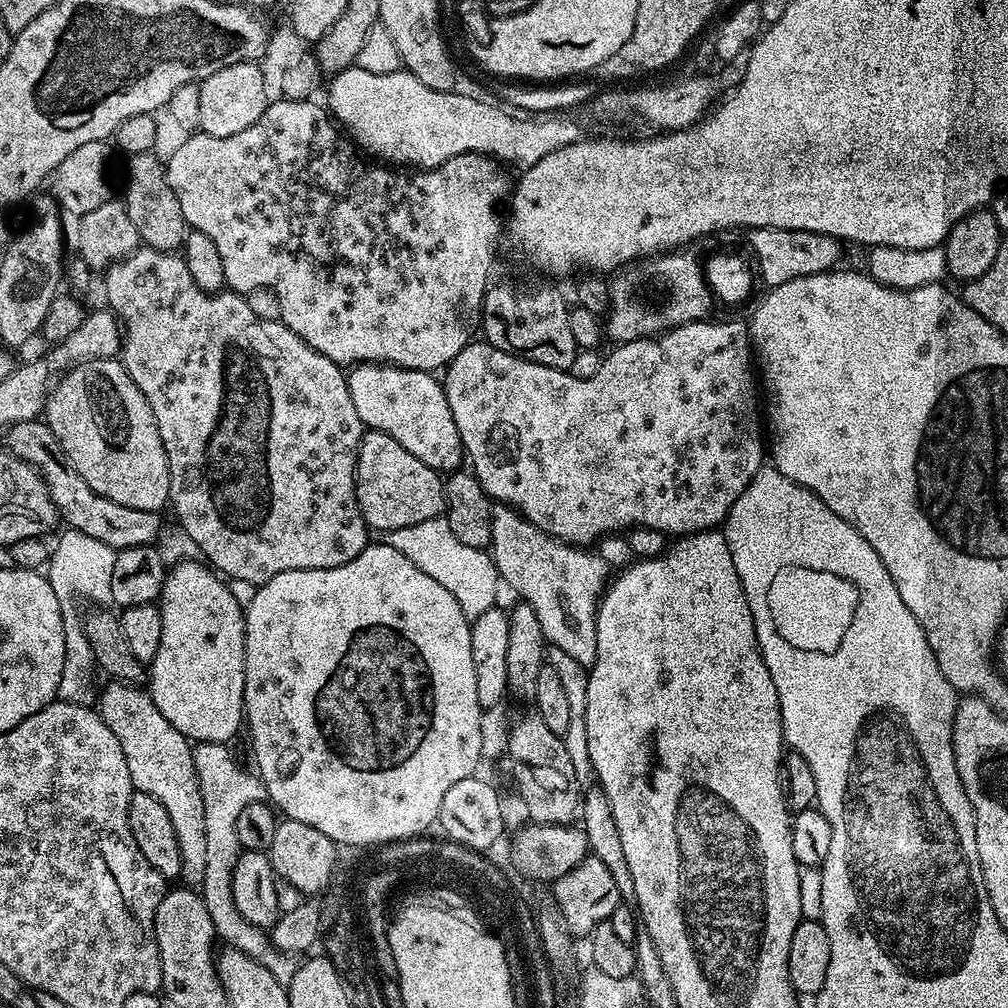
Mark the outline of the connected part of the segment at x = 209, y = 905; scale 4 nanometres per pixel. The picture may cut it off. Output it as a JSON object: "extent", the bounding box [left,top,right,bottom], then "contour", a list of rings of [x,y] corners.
{"extent":[192,743,297,985],"contour":[[[197,743],[192,749],[194,770],[197,772],[202,802],[205,804],[206,824],[206,870],[205,877],[198,885],[198,891],[206,902],[206,910],[214,922],[217,937],[227,947],[242,950],[242,954],[266,966],[266,970],[270,970],[270,974],[274,974],[278,982],[288,985],[296,973],[297,961],[292,961],[295,959],[289,953],[280,951],[272,943],[272,937],[265,929],[248,922],[238,910],[238,906],[234,906],[232,879],[234,866],[238,866],[242,851],[236,833],[238,814],[242,814],[243,808],[250,802],[268,800],[268,791],[264,789],[259,775],[240,769],[240,764],[232,757],[230,748],[227,743]]]}

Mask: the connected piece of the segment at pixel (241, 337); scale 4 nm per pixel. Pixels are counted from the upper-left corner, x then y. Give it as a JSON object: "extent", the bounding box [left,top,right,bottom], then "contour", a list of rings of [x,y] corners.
{"extent":[103,246,370,586],"contour":[[[140,246],[131,256],[111,264],[103,276],[107,307],[116,313],[122,325],[124,369],[130,378],[134,378],[134,386],[146,394],[146,402],[150,402],[150,410],[154,410],[154,422],[158,422],[158,434],[162,434],[162,446],[170,466],[170,509],[176,515],[178,528],[198,544],[201,557],[229,581],[241,580],[251,586],[262,585],[278,574],[286,574],[286,570],[322,570],[358,558],[370,543],[370,529],[362,518],[356,497],[356,459],[366,429],[358,418],[358,410],[354,410],[354,398],[350,398],[345,369],[326,358],[326,354],[318,354],[318,350],[302,342],[302,338],[279,319],[263,320],[244,301],[247,299],[241,293],[231,290],[204,292],[194,278],[190,278],[183,255],[176,252]]]}

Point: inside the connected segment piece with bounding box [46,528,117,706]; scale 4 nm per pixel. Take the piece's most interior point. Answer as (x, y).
(79, 567)

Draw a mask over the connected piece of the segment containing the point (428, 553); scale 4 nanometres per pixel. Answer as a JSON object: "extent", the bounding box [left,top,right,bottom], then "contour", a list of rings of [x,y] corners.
{"extent":[415,518,502,618],"contour":[[[447,518],[418,522],[415,561],[418,570],[432,573],[434,582],[454,594],[464,616],[475,618],[497,607],[496,595],[502,589],[502,581],[495,562],[485,549],[466,546],[466,542],[460,541],[454,530],[450,530]]]}

